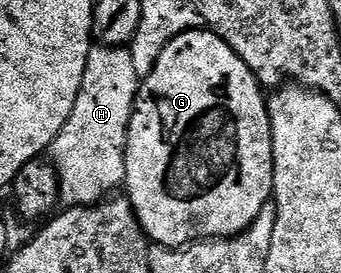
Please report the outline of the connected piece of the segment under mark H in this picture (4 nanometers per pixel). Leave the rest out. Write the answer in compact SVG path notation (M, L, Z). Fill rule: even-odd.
M96 44L85 63L85 77L81 79L81 91L77 91L77 103L61 127L57 139L49 150L49 160L59 176L59 196L67 207L98 205L100 201L110 198L115 188L125 182L125 147L129 119L135 110L135 97L139 94L141 78L133 67L133 55L130 48L114 49L108 45Z

